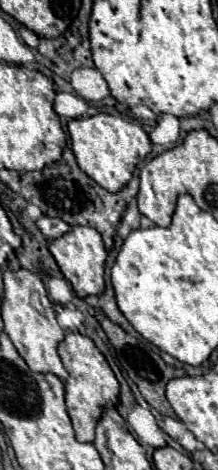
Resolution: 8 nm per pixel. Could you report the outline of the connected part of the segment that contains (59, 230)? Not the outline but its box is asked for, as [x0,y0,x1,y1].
[36,217,70,241]

